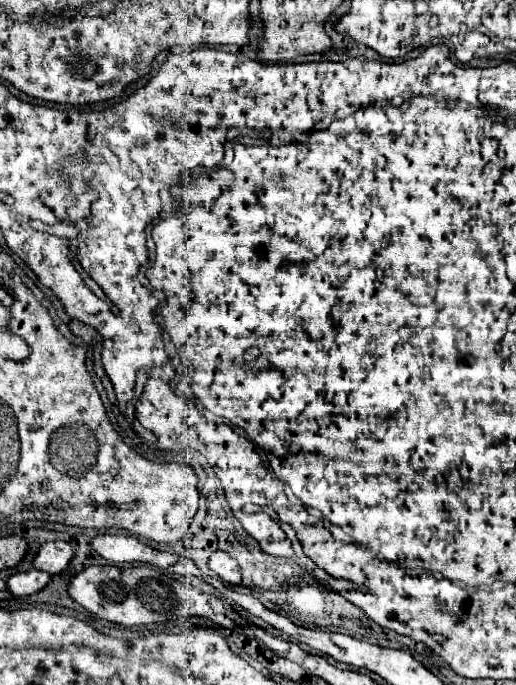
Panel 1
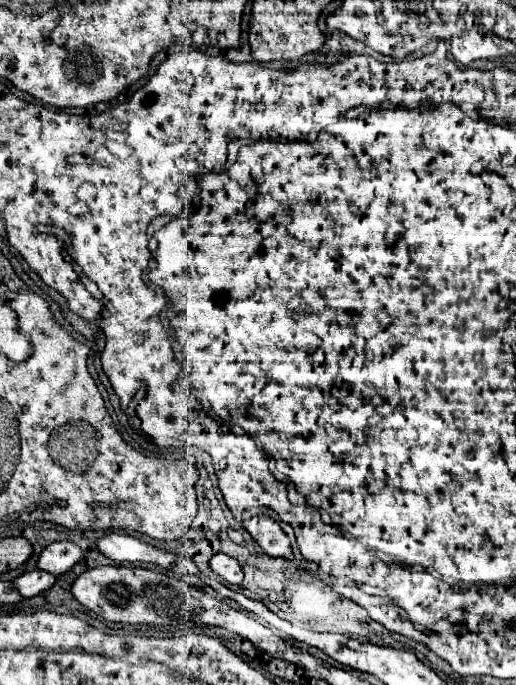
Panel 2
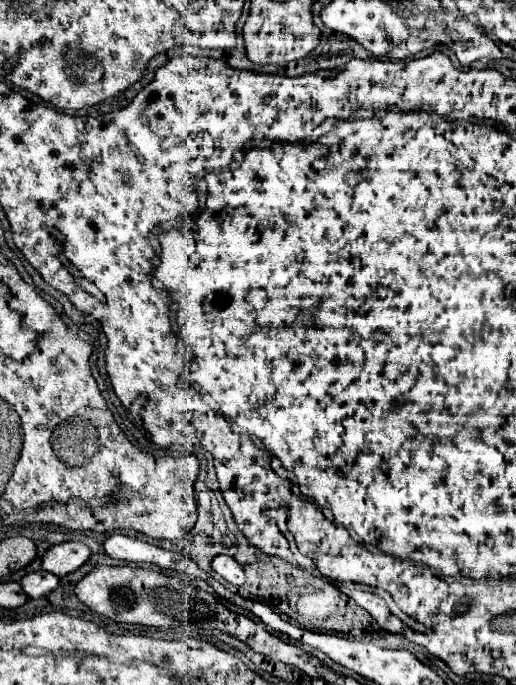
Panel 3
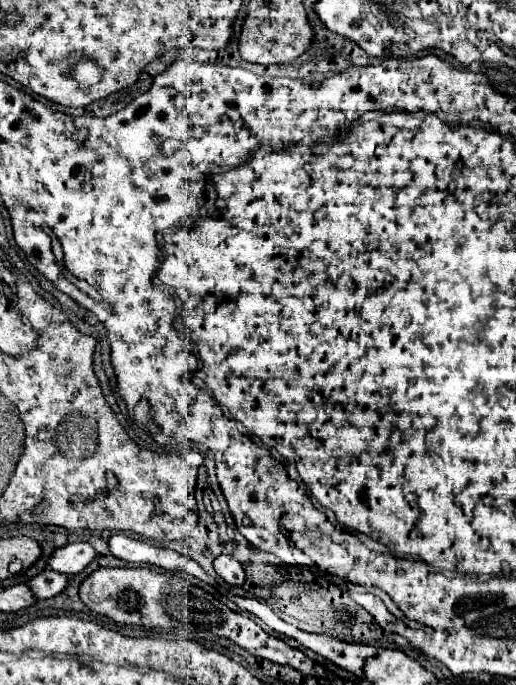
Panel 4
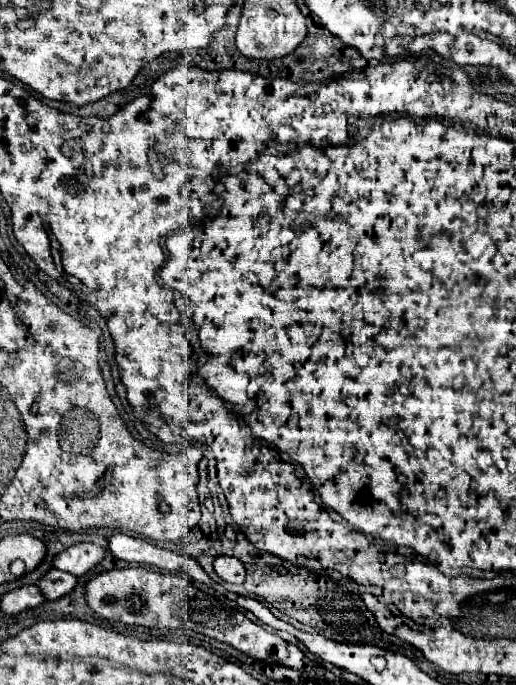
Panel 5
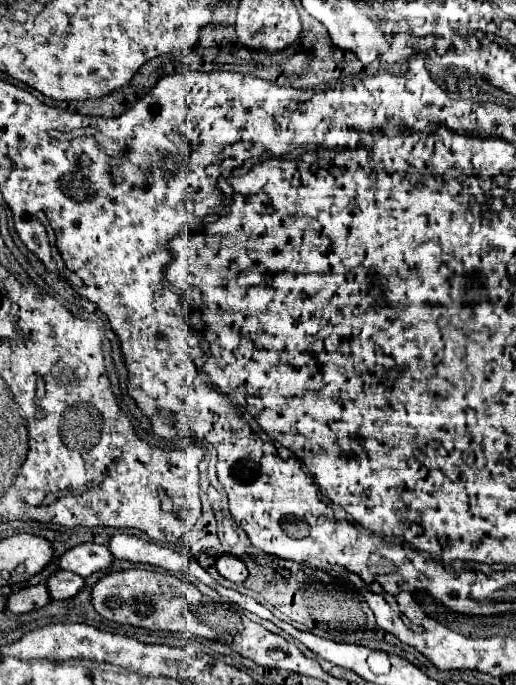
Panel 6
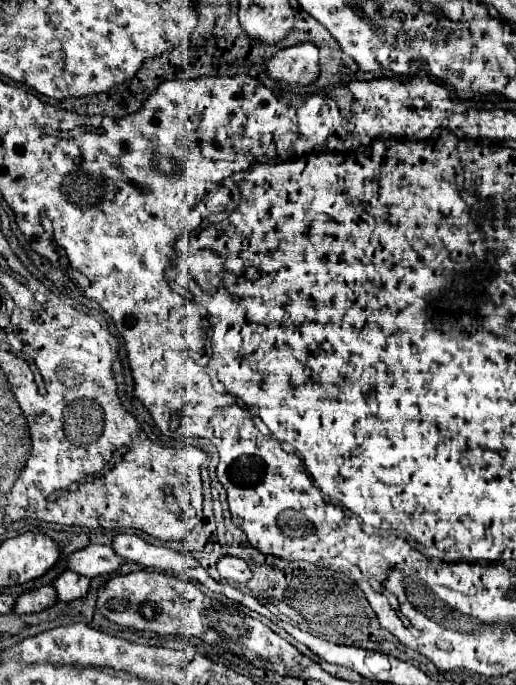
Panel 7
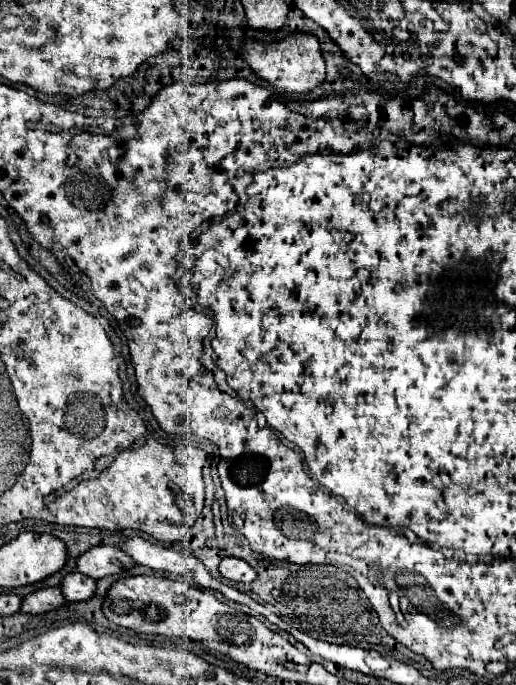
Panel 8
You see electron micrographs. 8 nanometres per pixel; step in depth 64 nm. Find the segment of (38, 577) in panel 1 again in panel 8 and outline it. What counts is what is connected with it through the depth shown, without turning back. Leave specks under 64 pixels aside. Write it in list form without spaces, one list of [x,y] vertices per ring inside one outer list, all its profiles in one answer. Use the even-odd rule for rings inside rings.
[[[70,572],[60,582],[60,590],[68,602],[80,602],[80,600],[88,600],[94,594],[96,582],[80,572]]]

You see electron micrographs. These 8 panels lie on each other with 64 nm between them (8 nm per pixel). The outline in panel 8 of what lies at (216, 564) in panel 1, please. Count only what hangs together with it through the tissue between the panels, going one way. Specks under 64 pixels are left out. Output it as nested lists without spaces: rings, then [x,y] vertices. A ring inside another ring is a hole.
[[[224,558],[218,566],[218,572],[222,578],[236,584],[250,584],[256,578],[254,568],[240,558]]]

